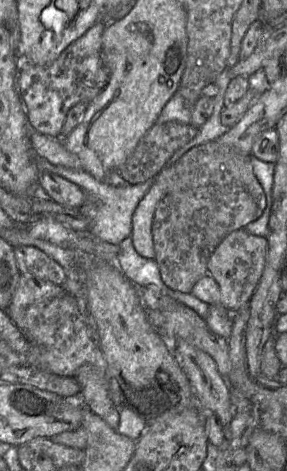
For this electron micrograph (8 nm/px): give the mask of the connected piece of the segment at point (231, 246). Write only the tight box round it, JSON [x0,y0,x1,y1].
[208,229,268,312]

